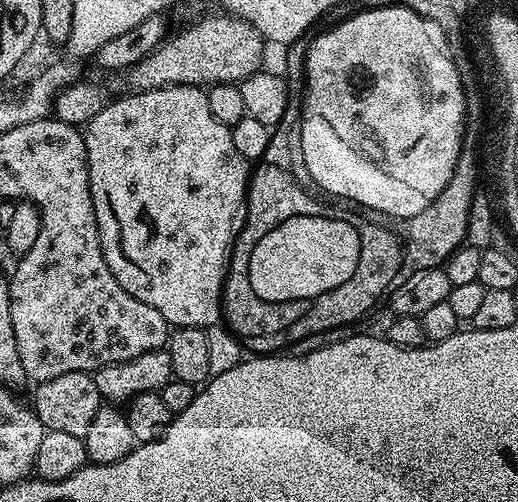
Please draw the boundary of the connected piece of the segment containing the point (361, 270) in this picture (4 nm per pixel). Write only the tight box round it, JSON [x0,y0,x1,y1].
[313,224,403,331]

